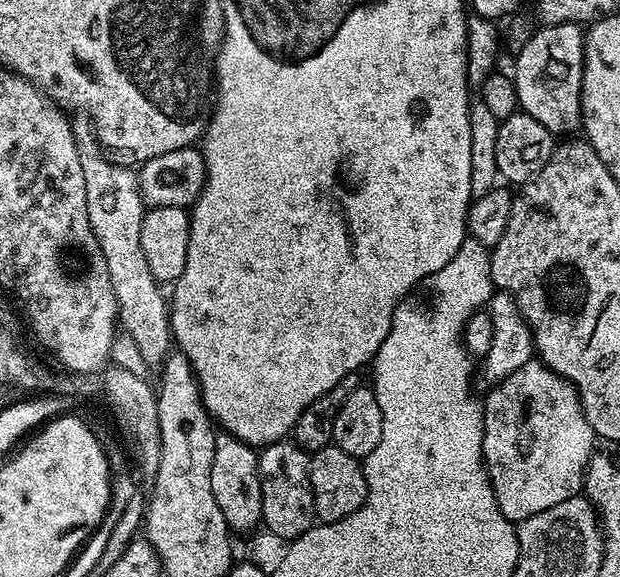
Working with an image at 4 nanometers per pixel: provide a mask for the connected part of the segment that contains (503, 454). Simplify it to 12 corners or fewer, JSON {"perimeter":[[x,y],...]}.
{"perimeter":[[540,360],[484,395],[481,460],[520,524],[582,493],[595,435]]}

